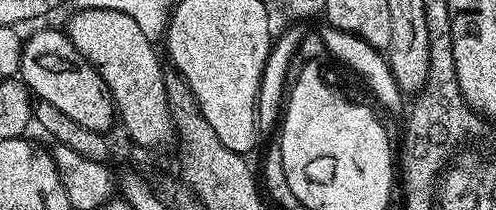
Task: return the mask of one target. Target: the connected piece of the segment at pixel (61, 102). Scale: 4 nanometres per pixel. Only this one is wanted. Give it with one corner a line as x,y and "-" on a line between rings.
64,29
37,30
24,39
19,78
40,101
55,104
75,124
102,132
109,132
113,122
115,126
113,97
103,76
73,47

